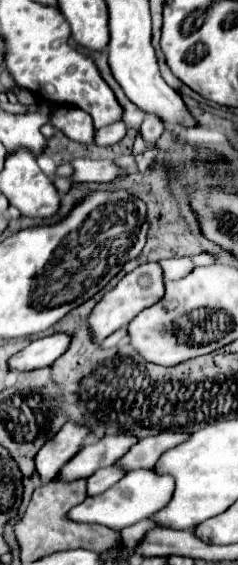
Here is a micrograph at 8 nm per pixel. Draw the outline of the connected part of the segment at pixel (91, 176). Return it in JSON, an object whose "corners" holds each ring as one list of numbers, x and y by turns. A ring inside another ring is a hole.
{"corners":[[76,158,70,162,74,168,72,182,110,182,120,172,120,168,112,160,86,160]]}

